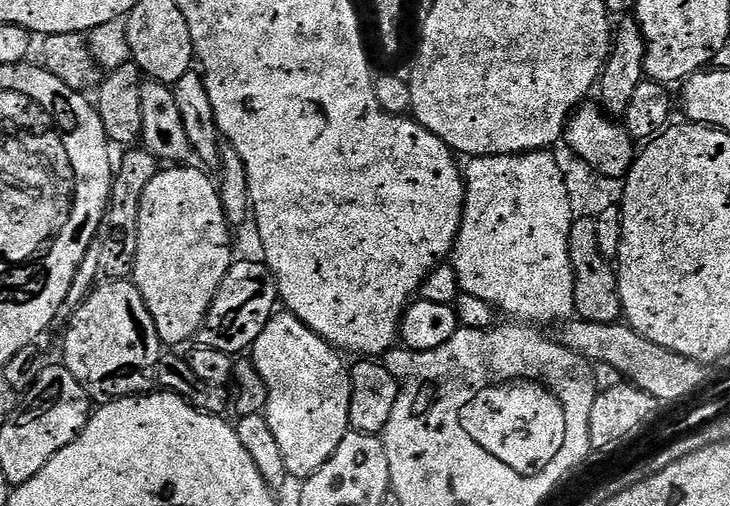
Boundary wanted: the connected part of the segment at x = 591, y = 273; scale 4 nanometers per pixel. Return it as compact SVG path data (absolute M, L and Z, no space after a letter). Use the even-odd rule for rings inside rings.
M580 217L573 219L570 230L570 262L576 279L574 302L575 315L581 320L617 323L624 315L622 298L620 297L620 278L613 261L602 254L598 246L597 217Z

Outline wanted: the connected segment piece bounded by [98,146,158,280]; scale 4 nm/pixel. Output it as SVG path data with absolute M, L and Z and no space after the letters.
M132 146L125 152L128 153L118 160L118 174L113 175L112 178L108 211L104 217L102 235L98 240L100 268L105 272L108 280L129 279L138 262L138 214L142 210L142 194L146 194L146 186L150 186L158 171L157 157L147 148Z

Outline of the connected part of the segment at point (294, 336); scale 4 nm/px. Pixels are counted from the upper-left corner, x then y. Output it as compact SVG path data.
M287 310L277 311L270 318L270 322L266 326L266 330L262 330L262 334L258 334L258 338L252 344L250 349L250 359L253 365L260 374L262 374L262 380L266 382L266 390L268 391L268 407L266 409L266 415L270 422L270 428L274 430L274 436L278 438L278 446L282 449L282 456L286 458L286 470L289 477L307 478L313 476L314 473L320 469L326 463L329 458L334 454L334 450L338 450L338 446L342 442L342 438L348 435L350 431L350 402L352 401L352 378L350 375L349 365L344 365L345 357L341 355L337 349L333 348L328 341L324 340L314 330L310 330L310 326L306 326L300 321L299 318L292 315Z

